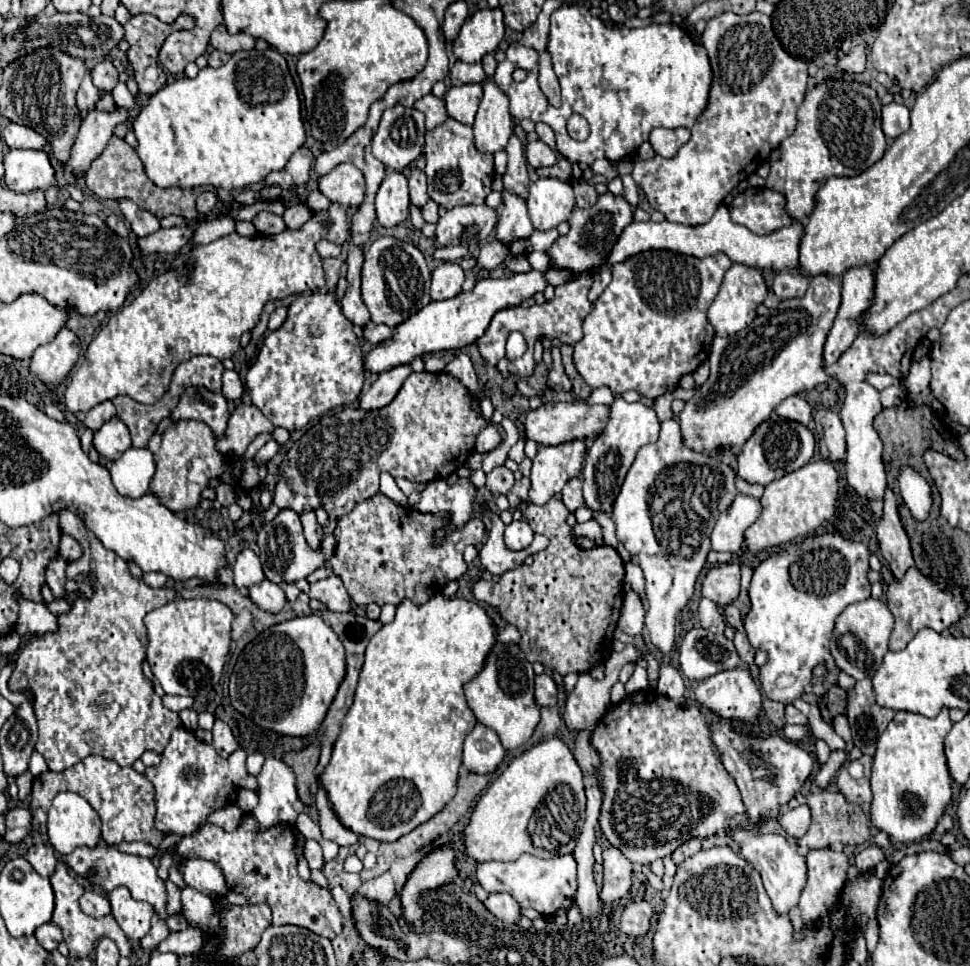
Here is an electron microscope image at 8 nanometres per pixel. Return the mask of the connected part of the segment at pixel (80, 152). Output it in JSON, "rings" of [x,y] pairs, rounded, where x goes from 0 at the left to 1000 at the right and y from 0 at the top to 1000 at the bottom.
{"rings":[[[123,111],[116,117],[92,115],[92,119],[84,127],[79,146],[73,154],[71,171],[77,183],[86,181],[94,173],[94,169],[108,156],[119,129],[129,127],[129,125],[131,125],[131,115]]]}

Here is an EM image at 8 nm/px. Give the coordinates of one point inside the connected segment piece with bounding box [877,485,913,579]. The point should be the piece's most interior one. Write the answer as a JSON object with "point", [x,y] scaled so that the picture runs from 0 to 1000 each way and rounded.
{"point":[921,560]}

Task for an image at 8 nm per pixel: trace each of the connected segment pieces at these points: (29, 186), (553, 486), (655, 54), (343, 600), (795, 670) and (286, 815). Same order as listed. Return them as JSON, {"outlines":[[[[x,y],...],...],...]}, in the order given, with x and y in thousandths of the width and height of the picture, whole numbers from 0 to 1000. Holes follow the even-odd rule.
{"outlines":[[[[9,154],[5,165],[5,192],[15,200],[30,200],[36,196],[46,198],[57,192],[57,177],[51,169],[48,158]]],[[[591,454],[570,463],[556,463],[547,483],[545,517],[552,523],[560,523],[568,514],[578,510],[587,496],[597,494],[603,467],[605,463],[599,454]]],[[[580,5],[568,16],[568,34],[564,42],[564,53],[568,55],[570,71],[578,88],[578,111],[576,113],[564,107],[564,102],[560,100],[554,88],[556,53],[547,49],[539,49],[537,45],[527,45],[523,51],[523,61],[514,65],[508,82],[516,90],[516,94],[521,94],[521,98],[525,100],[527,119],[533,125],[547,123],[552,127],[558,125],[566,129],[572,136],[574,156],[589,169],[609,171],[618,163],[624,163],[630,169],[636,169],[640,163],[655,160],[657,152],[669,144],[669,138],[673,131],[690,131],[690,134],[710,131],[712,134],[719,121],[729,111],[731,88],[733,88],[733,69],[731,69],[729,53],[723,47],[714,45],[712,38],[706,34],[706,30],[702,30],[700,26],[688,24],[688,26],[669,26],[661,30],[646,30],[640,24],[611,18],[607,9],[601,5]],[[531,71],[541,71],[543,82],[537,86],[529,84]],[[591,117],[601,119],[609,131],[609,140],[599,148],[591,146],[582,134],[582,127]]],[[[345,595],[323,604],[319,618],[333,622],[339,633],[360,633],[362,630],[362,618],[356,612],[352,599]]],[[[851,552],[851,554],[832,556],[832,558],[828,558],[826,562],[815,562],[811,568],[793,575],[791,579],[787,579],[787,581],[780,585],[780,589],[778,589],[778,593],[776,593],[776,599],[774,599],[774,608],[772,608],[774,630],[772,630],[772,635],[768,637],[766,643],[768,643],[768,653],[770,653],[770,659],[772,659],[772,666],[774,666],[778,672],[785,670],[785,672],[791,676],[791,680],[793,680],[791,686],[789,686],[787,690],[782,690],[782,697],[780,697],[780,705],[785,707],[785,713],[789,715],[789,719],[791,719],[793,724],[799,724],[799,726],[805,726],[805,728],[818,728],[822,722],[805,719],[803,715],[807,715],[807,713],[805,713],[803,705],[805,705],[805,703],[836,703],[838,693],[840,693],[844,686],[851,686],[851,690],[853,690],[853,701],[851,701],[851,705],[846,707],[846,711],[844,711],[844,709],[836,709],[836,705],[834,705],[834,707],[828,711],[828,715],[826,715],[824,719],[828,719],[828,717],[832,717],[832,715],[838,715],[840,711],[842,711],[842,719],[848,719],[851,713],[855,713],[855,711],[863,705],[863,697],[865,697],[865,693],[861,690],[859,680],[855,678],[855,657],[857,657],[857,653],[859,653],[859,645],[861,645],[863,637],[865,637],[873,626],[884,624],[884,622],[892,622],[892,620],[898,618],[898,606],[896,606],[896,601],[894,601],[894,591],[896,591],[896,583],[894,583],[894,579],[896,579],[896,568],[894,568],[890,562],[879,562],[879,560],[873,560],[873,558],[865,556],[865,554],[855,554],[855,552]]],[[[275,784],[267,804],[265,804],[265,811],[269,815],[267,819],[267,833],[261,837],[261,844],[265,846],[265,850],[269,852],[269,856],[279,856],[279,854],[286,854],[286,852],[298,852],[302,854],[308,840],[308,823],[306,823],[306,817],[304,817],[304,800],[302,796],[292,788],[292,786],[284,786],[284,784]]]]}

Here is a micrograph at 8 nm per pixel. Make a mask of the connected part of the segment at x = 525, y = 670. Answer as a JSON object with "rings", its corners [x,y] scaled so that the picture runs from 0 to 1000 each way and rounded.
{"rings":[[[514,664],[504,674],[498,693],[477,709],[481,728],[490,738],[492,746],[508,755],[514,761],[521,775],[531,775],[539,771],[556,748],[556,732],[549,722],[549,703],[549,690],[541,682],[537,670]]]}

